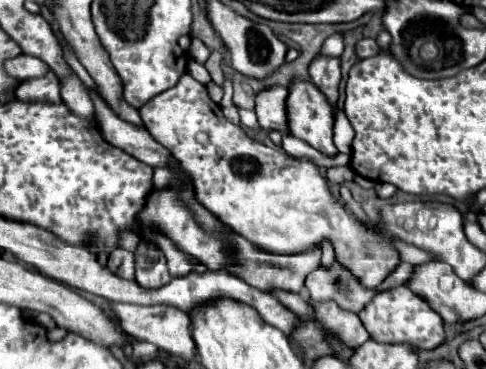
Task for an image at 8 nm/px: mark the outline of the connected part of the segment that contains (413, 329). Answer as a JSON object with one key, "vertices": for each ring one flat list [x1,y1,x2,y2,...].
{"vertices":[[404,286,378,294,360,312,360,320,366,326,370,338,382,344,410,344,418,350,430,350,444,342,442,318,420,296,412,294]]}

